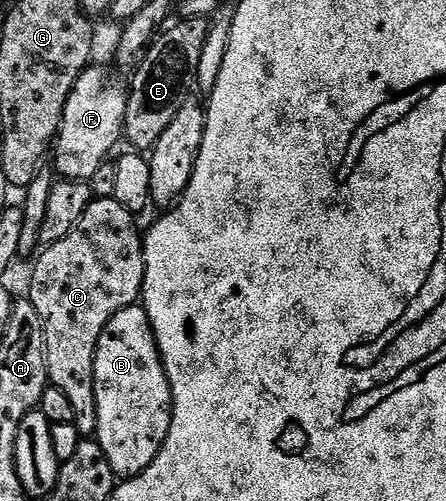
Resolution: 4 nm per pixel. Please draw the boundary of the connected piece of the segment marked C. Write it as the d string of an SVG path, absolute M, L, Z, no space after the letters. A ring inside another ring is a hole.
M96 199L82 219L58 243L47 246L35 258L30 300L44 316L46 363L51 388L64 392L76 412L75 426L81 438L88 439L96 432L96 396L94 395L94 355L106 323L126 307L137 304L144 291L144 243L141 230L136 230L137 218L122 203L114 199Z

